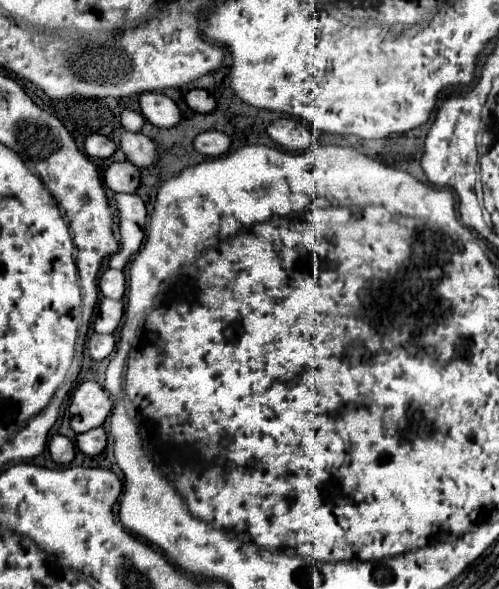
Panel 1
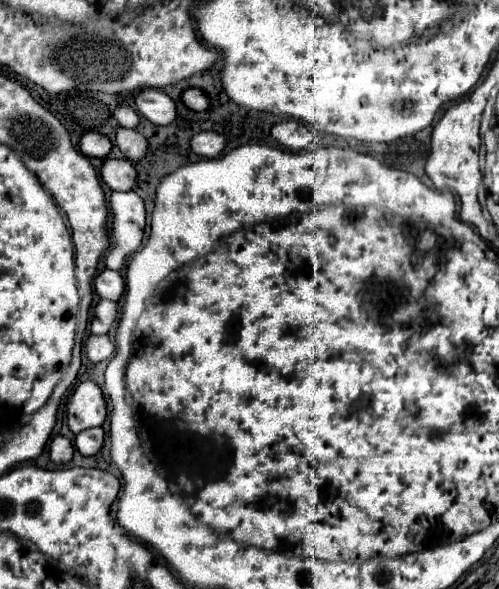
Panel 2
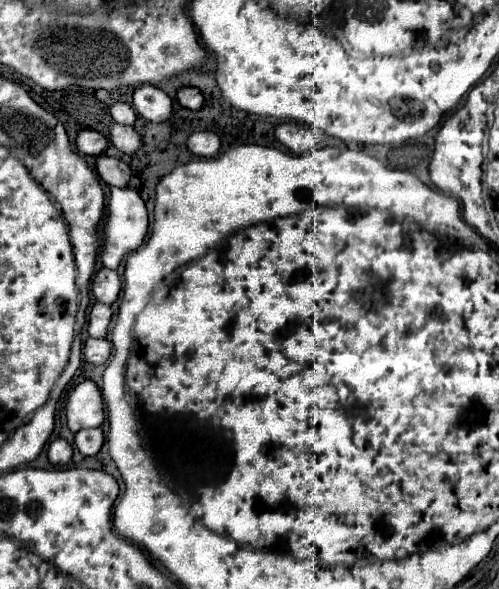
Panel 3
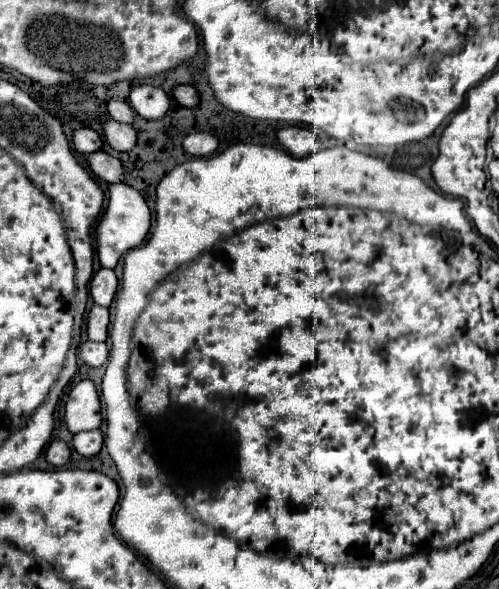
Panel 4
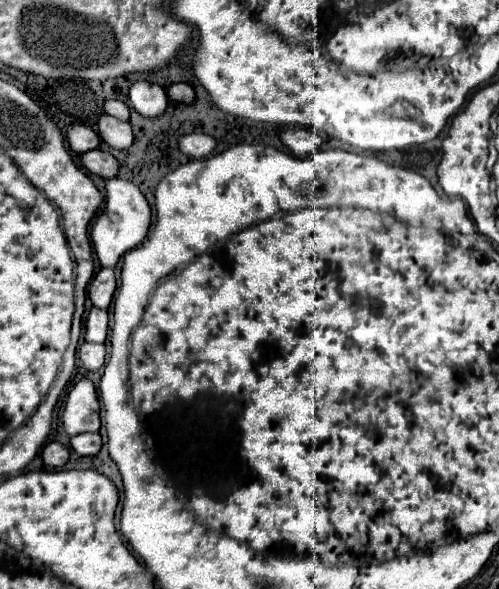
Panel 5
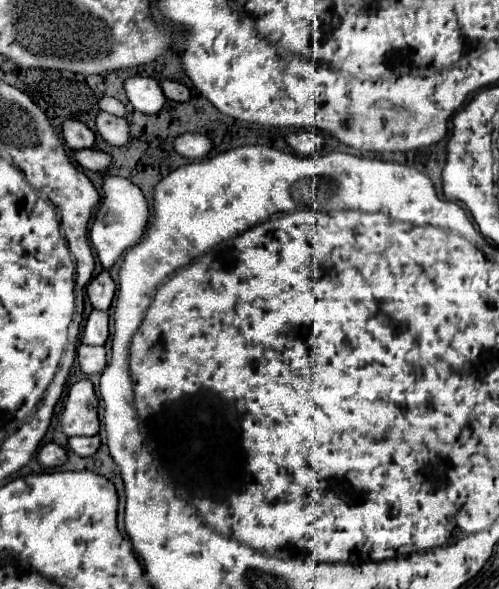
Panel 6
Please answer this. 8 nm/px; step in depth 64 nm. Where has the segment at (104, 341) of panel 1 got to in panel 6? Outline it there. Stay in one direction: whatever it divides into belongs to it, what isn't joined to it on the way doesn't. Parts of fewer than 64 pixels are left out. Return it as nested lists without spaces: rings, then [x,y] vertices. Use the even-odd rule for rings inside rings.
[[[80,344],[76,360],[78,360],[78,366],[84,374],[88,374],[88,376],[98,374],[106,366],[104,346],[84,346],[84,344]]]

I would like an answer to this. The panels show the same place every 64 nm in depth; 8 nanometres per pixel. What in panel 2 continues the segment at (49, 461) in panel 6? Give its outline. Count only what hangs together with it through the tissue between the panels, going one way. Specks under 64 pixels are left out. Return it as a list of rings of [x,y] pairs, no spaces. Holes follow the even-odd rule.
[[[56,436],[52,442],[50,442],[50,458],[54,464],[66,464],[72,460],[72,454],[74,454],[74,448],[72,448],[72,442],[64,436]]]

